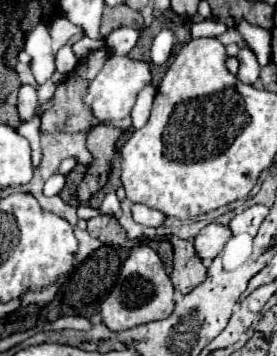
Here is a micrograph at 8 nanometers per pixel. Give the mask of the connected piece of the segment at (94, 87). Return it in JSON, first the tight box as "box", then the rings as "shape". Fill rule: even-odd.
{"box":[86,56,150,122],"shape":[[[110,56],[104,68],[98,72],[98,76],[90,82],[88,94],[86,94],[86,104],[92,108],[96,120],[106,122],[106,120],[122,120],[130,116],[134,100],[138,92],[150,84],[150,66],[140,60],[132,60],[128,56]]]}

